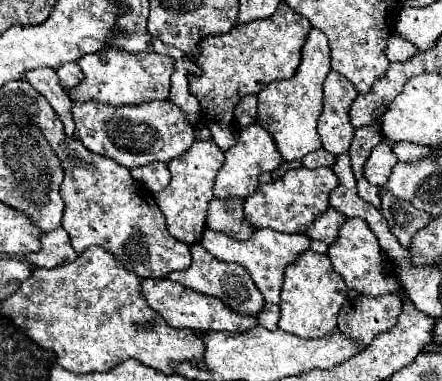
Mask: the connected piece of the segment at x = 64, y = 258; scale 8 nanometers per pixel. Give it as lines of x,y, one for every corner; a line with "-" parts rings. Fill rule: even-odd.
62,227
44,233
40,253
28,255
30,261
36,261
36,267
46,267
46,269
74,261
76,257
78,257
78,253
72,249
68,233

